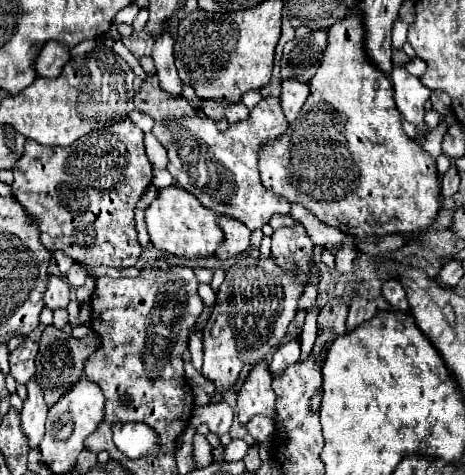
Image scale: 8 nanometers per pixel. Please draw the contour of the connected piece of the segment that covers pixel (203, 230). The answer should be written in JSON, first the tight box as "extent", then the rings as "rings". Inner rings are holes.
{"extent":[146,186,224,260],"rings":[[[168,186],[166,190],[158,192],[158,198],[146,210],[146,226],[152,244],[160,252],[186,260],[214,256],[218,244],[224,240],[224,234],[216,222],[216,214],[202,208],[202,204],[192,194],[186,194],[186,190],[180,186]]]}

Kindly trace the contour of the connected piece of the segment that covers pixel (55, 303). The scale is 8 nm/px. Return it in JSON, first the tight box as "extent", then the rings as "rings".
{"extent":[46,276,70,310],"rings":[[[50,276],[50,282],[48,282],[48,290],[46,290],[46,306],[50,310],[56,310],[56,308],[66,308],[70,298],[68,298],[68,282],[64,278],[56,278],[56,276]]]}

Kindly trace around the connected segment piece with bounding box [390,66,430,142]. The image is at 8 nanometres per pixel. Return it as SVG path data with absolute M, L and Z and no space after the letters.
M404 66L394 68L392 74L392 86L394 86L394 98L396 98L396 108L400 110L402 118L408 120L410 124L416 126L416 136L414 140L422 140L426 134L430 134L428 124L424 122L424 102L430 98L430 90L422 86L422 82L414 76L410 76Z

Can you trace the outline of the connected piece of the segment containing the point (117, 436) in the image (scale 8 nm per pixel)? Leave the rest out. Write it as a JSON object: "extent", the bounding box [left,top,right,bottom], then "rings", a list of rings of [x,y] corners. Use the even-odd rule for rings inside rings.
{"extent":[114,424,158,458],"rings":[[[116,424],[114,426],[114,444],[120,452],[124,452],[128,458],[142,458],[152,450],[158,450],[158,436],[156,432],[146,424]]]}

